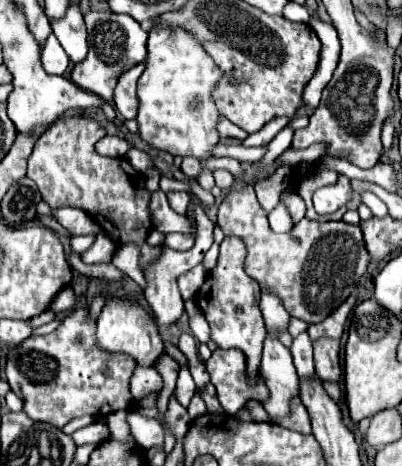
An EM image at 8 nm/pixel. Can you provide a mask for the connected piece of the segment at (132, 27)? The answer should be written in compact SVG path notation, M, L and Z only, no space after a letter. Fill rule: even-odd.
M91 11L85 15L85 23L89 33L89 55L83 63L75 65L71 79L81 89L113 103L115 81L119 81L129 67L143 63L147 57L147 31L141 29L141 25L129 15L115 15L111 11Z

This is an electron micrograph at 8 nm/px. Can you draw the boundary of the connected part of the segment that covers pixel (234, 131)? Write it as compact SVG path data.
M219 117L219 121L217 121L217 133L219 133L219 137L221 139L227 139L227 137L231 137L231 139L245 139L247 137L247 133L243 131L243 129L239 129L237 125L233 125L229 119L225 119L225 117Z

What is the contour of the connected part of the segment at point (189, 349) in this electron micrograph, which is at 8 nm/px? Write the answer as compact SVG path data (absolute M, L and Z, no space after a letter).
M181 337L177 347L179 347L191 361L195 359L195 355L197 355L197 345L195 345L195 341L191 341L191 337Z

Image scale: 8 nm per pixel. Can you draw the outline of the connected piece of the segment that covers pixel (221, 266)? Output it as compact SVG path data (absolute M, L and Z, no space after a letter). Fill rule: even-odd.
M225 237L219 251L217 267L207 275L203 287L197 293L197 305L205 313L205 319L211 327L211 341L217 343L219 349L239 349L247 359L247 383L253 385L257 379L261 349L265 341L265 325L263 315L259 313L259 297L261 289L257 281L243 271L245 245L237 237Z

